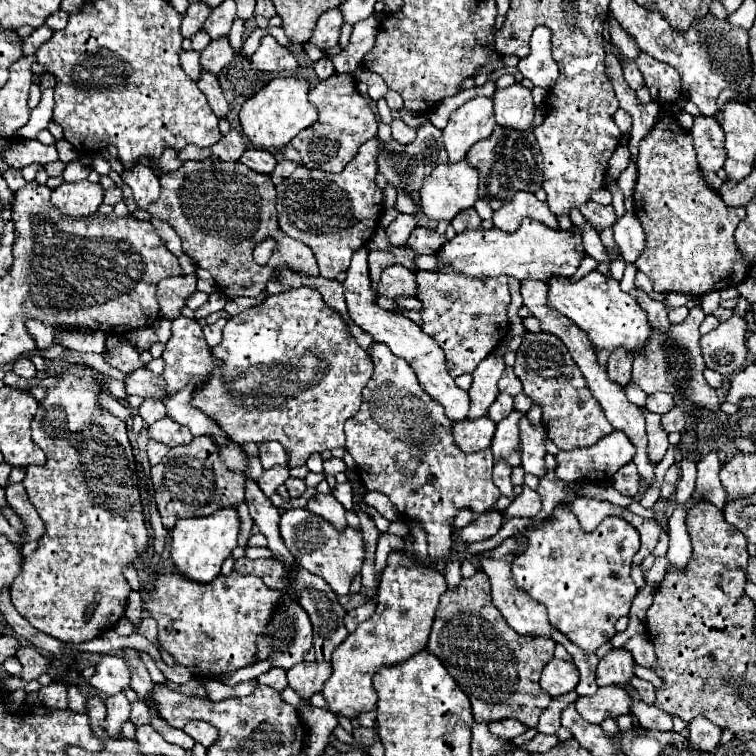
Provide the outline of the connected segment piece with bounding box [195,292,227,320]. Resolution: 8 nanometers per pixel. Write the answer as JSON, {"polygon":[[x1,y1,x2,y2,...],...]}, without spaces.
{"polygon":[[213,293,208,301,195,310,195,319,207,318,210,314,223,310,227,303,227,297,222,293]]}

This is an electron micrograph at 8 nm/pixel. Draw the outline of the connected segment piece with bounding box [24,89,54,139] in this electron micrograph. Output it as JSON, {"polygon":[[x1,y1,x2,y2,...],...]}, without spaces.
{"polygon":[[52,89,44,91,44,93,42,93,42,101,38,103,38,107,32,109,30,121,28,121,26,127,24,127,24,131,26,131,24,137,26,137,26,139,34,139,42,129,48,127,48,123,50,123,50,119,52,119,52,109,54,109,52,93,54,93]]}

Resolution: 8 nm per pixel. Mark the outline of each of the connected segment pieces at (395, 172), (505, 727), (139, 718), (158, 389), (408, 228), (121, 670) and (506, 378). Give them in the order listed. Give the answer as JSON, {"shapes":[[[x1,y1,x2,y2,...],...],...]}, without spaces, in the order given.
{"shapes":[[[424,123,418,127,418,135,412,143,402,145,398,141,380,141,380,151,378,151,378,173,394,185,398,191,404,191,408,195,418,193,426,181,426,177,432,173,434,167,440,163,446,163,448,155,442,143,442,131,434,127,432,123]],[[504,719,502,723,488,723,488,727,490,727,492,735,504,737,504,739,514,739,526,731,526,727,522,723,518,723,516,719]],[[136,699,134,703,132,703,132,711,130,711,130,721,134,723,134,725,146,725,146,723,150,723,150,715,148,715,148,707,146,707,146,703,142,701,142,699]],[[146,367,130,371,124,379,124,385,128,395,140,395,140,397,152,397,152,399,168,397,168,393,162,387,162,377,156,377]],[[400,213,388,227,386,227,386,235,388,235,388,241,392,245,406,245,406,239,410,237,412,229,416,227,416,219,412,215,406,215,406,213]],[[104,655,96,665,96,673,90,679,90,685,96,687,98,693,114,695,124,691,130,685,130,673,132,669,128,667,124,657]],[[506,367,500,381,498,381,498,389,508,393,510,397,516,397,520,391,522,391,522,383,518,381,518,377,514,375,514,369,512,367]]]}

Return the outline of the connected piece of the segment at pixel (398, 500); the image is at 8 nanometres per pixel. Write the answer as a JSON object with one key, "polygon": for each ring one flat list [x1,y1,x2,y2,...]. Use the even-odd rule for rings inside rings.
{"polygon":[[374,341,374,343,370,345,370,357,372,357,372,361,374,361,374,373,372,373,370,381,366,383,366,387,364,387,364,391,362,391,362,399,364,399,364,401,362,401,362,405,360,405,360,411,358,411,352,419,348,419,348,421,346,421,346,427,344,427,344,429,346,429,346,451,354,457,356,465,358,465,358,475,360,475,364,487,366,487,368,491,380,491,380,493,384,493,386,497,390,497,392,505,394,505,394,507,398,509,398,513,402,513,406,519,418,519,418,521,424,525,426,535,428,535,428,553,430,553,430,559,432,559,432,561,446,561,448,555,450,555,450,547,452,547,450,533,452,533,454,511,456,511,458,507,470,507,470,509,474,509,476,513,484,513,484,511,492,509,494,501,500,497,498,487,494,487,494,483,492,483,492,479,490,479,490,471,492,471,492,465,494,465,492,452,489,448,471,453,470,455,458,451,458,447,454,447,454,443,452,443,452,435,450,435,452,423,450,423,450,419,446,419,444,407,442,407,440,403,436,403,436,401,418,385,418,377,414,375,412,367,410,367,404,359,394,357,394,353,392,353,386,345,382,345,382,343,378,343,378,341]]}

